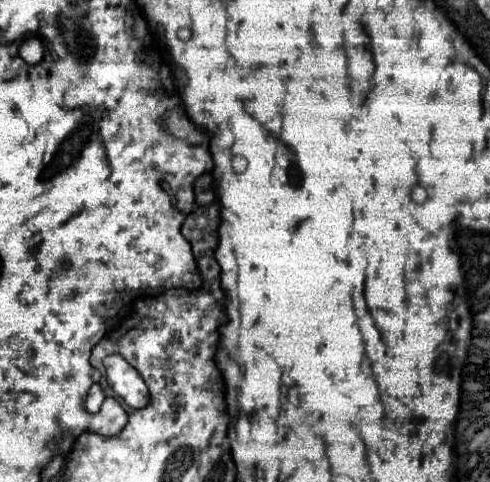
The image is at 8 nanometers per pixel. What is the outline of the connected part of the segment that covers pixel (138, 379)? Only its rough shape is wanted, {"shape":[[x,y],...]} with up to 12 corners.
{"shape":[[120,355],[104,359],[108,385],[132,409],[148,403],[148,387]]}

